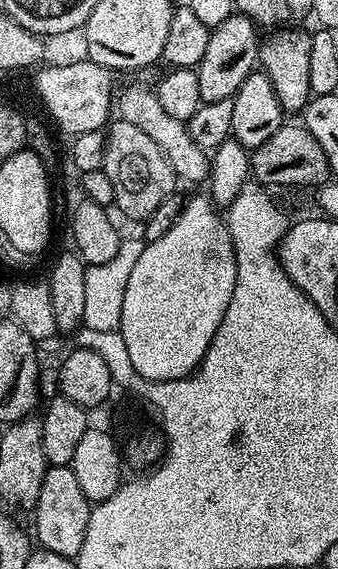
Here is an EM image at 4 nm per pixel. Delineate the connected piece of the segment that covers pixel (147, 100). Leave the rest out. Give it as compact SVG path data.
M130 85L127 89L117 90L116 93L116 113L119 118L128 123L132 123L140 131L144 131L144 135L148 135L148 139L152 139L152 143L156 143L156 147L160 147L162 154L168 159L168 163L174 168L175 178L186 181L202 181L205 182L210 175L210 157L207 150L196 147L196 143L192 143L192 137L186 130L186 122L168 115L168 111L164 111L164 107L160 107L160 99L157 92L153 88L145 89L142 85Z

